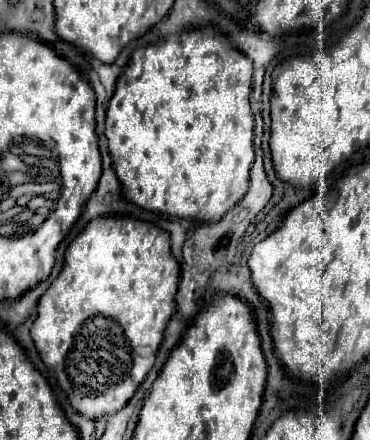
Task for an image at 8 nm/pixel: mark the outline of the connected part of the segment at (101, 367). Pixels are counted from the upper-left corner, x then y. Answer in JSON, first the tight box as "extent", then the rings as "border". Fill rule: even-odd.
{"extent":[32,217,180,419],"border":[[[98,217],[92,219],[86,229],[68,245],[66,253],[64,253],[64,267],[60,271],[60,275],[54,279],[54,283],[48,287],[48,291],[42,295],[42,299],[38,301],[38,317],[32,323],[32,339],[34,345],[38,349],[40,359],[44,361],[44,365],[48,367],[48,371],[52,371],[56,375],[58,385],[62,387],[62,391],[68,395],[70,405],[84,415],[86,419],[100,419],[112,413],[118,413],[136,393],[136,389],[142,385],[142,381],[146,379],[148,371],[154,365],[156,359],[156,351],[164,339],[164,329],[170,321],[170,317],[176,311],[174,305],[174,297],[178,291],[178,279],[180,279],[180,265],[176,263],[176,259],[170,255],[170,243],[168,243],[168,233],[146,223],[146,221],[138,221],[138,219],[116,219],[116,217]]]}

